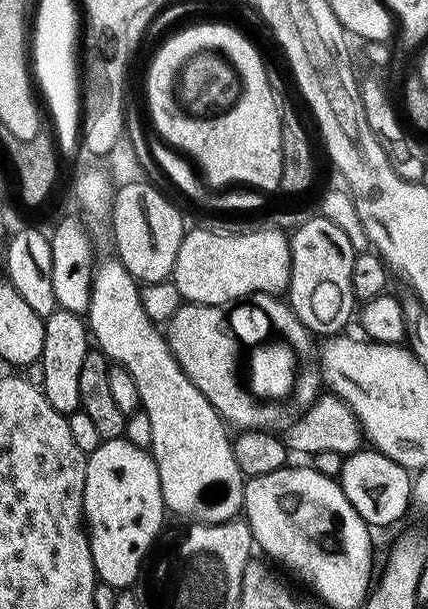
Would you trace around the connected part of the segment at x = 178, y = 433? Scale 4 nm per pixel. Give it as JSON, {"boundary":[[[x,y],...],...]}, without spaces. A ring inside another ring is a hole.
{"boundary":[[[109,254],[106,260],[98,259],[93,270],[93,289],[87,313],[87,327],[95,341],[96,347],[109,357],[114,365],[126,368],[135,378],[135,386],[139,389],[141,408],[151,418],[151,455],[157,463],[161,493],[165,499],[165,507],[177,516],[194,516],[192,519],[206,524],[222,524],[228,520],[236,520],[242,515],[245,506],[245,481],[239,466],[235,462],[233,440],[229,436],[230,429],[226,421],[207,402],[207,398],[183,374],[177,359],[171,354],[169,343],[165,340],[162,329],[154,324],[141,305],[141,288],[133,279],[123,262],[116,255]],[[212,488],[221,488],[208,500],[205,495]]]}

